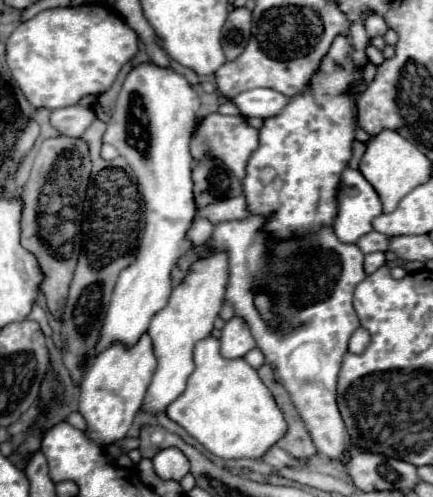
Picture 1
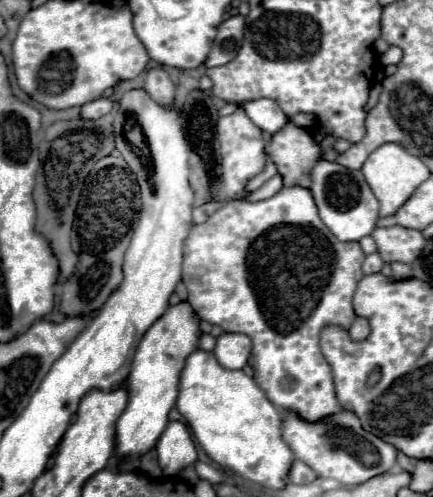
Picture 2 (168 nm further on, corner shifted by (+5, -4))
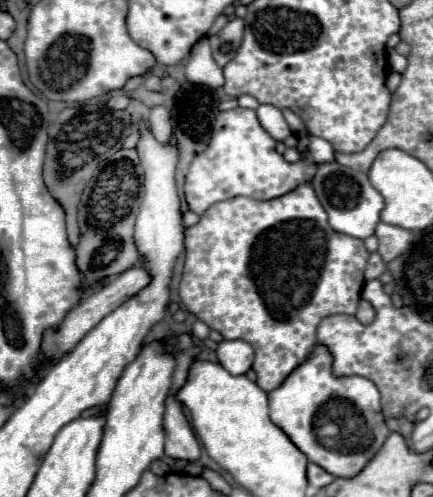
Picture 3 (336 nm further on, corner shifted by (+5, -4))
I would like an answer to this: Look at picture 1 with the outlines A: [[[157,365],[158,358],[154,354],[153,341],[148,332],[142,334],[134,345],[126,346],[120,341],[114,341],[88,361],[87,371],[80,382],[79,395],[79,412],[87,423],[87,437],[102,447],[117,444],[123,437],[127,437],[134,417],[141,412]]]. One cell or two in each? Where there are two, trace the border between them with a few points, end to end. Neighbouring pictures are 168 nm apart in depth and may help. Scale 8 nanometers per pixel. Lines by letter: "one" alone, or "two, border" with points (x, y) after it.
A: one

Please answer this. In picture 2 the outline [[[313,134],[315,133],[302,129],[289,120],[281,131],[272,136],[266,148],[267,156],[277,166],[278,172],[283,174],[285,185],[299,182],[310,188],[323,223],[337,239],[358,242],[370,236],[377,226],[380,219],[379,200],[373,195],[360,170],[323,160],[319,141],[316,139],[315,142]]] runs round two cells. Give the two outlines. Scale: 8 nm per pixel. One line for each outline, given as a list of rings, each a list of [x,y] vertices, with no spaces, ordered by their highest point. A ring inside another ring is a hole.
[[[289,120],[268,143],[267,156],[283,174],[285,185],[299,182],[310,188],[310,170],[322,157],[319,141],[315,142],[313,134]]]
[[[321,158],[310,170],[310,191],[323,223],[337,239],[358,242],[373,233],[380,219],[380,203],[360,170],[348,169],[337,162]]]

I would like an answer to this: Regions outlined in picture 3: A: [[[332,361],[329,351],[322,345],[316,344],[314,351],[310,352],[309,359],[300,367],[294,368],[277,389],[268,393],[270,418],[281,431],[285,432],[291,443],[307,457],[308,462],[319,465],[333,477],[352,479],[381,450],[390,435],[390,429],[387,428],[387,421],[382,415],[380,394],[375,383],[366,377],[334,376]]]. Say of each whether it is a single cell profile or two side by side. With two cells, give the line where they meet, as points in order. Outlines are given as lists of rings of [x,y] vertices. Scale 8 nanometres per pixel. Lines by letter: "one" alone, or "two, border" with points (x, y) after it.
A: one

